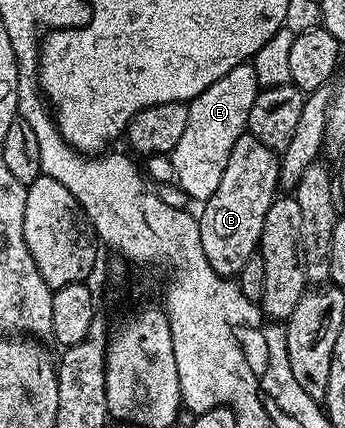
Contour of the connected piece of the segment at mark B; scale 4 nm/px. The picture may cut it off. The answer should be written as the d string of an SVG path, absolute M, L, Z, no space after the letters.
M247 132L230 148L230 160L226 160L226 172L218 183L218 192L203 203L200 224L202 252L218 272L218 276L235 279L242 272L246 260L257 253L262 236L262 223L272 199L277 197L280 186L280 158L277 151L266 148L253 134Z

